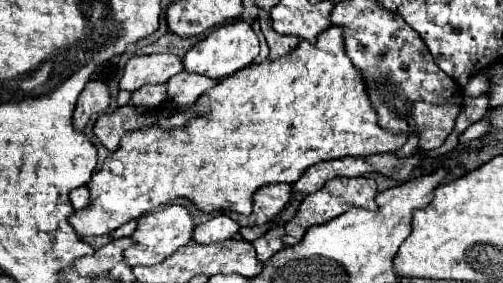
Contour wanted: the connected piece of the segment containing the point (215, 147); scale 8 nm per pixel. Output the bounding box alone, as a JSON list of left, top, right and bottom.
[69,26,409,236]

